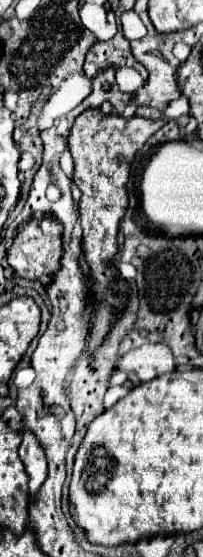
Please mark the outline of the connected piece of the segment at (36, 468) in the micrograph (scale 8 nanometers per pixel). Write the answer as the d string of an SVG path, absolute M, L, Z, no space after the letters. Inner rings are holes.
M21 430L21 446L19 446L19 456L25 464L25 470L29 474L29 490L31 494L35 494L41 484L47 478L47 460L45 460L45 452L39 446L35 434L31 434L31 430Z

